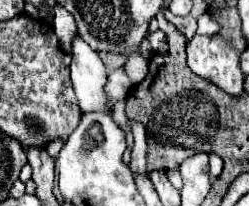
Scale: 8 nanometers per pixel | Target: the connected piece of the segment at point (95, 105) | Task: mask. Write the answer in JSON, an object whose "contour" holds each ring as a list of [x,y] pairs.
{"contour":[[[77,34],[71,42],[71,58],[71,80],[81,112],[107,112],[103,92],[107,72],[99,54]]]}

